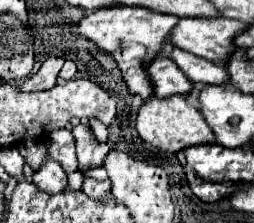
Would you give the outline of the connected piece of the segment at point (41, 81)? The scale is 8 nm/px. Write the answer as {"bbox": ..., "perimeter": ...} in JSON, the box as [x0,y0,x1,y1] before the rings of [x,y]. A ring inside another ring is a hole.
{"bbox":[20,57,64,91],"perimeter":[[[48,57],[42,67],[38,69],[38,73],[30,75],[26,81],[20,83],[22,91],[44,91],[44,89],[52,89],[56,85],[58,73],[64,65],[64,57]]]}

